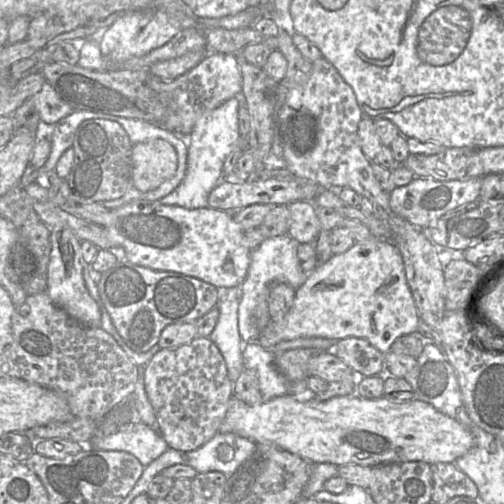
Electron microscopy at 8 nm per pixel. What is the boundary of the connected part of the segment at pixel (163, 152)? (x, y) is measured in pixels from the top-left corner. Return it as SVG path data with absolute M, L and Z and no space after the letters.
M152 139L132 146L132 186L141 192L156 189L177 169L174 147L163 139Z

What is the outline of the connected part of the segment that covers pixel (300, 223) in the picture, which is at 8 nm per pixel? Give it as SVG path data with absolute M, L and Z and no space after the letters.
M295 201L287 204L290 212L288 235L298 243L314 242L321 231L314 204Z

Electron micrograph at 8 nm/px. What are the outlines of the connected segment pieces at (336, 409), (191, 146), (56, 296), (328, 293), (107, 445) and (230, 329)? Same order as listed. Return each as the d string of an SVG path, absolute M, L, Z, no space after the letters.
M359 395L336 396L324 402L298 401L293 396L280 396L258 405L247 405L232 396L218 433L234 433L255 443L272 442L310 463L331 463L337 466L357 464L375 467L391 463L423 461L428 464L454 463L474 445L470 430L431 404L421 400L393 402L386 397L367 399Z
M234 96L218 107L205 112L195 123L191 133L183 137L188 144L185 176L170 194L159 199L159 204L180 206L186 209L208 207L209 193L221 181L224 161L240 137L238 108L239 100Z
M60 228L51 229L50 242L51 252L46 288L50 299L81 324L95 328L100 327L100 309L90 296L83 280L83 268L86 264L82 259L81 241L70 229Z
M369 239L368 241L356 242L350 249L344 253L333 255L329 260L318 264L308 275L306 281L295 291L294 302L286 316L277 322L270 321L262 330L257 343L265 349L271 349L281 341L293 340L302 337L319 337L330 340L340 340L347 337L363 338L369 341L375 348L383 354L390 351L394 341L402 335L410 334L419 328L419 316L410 288L407 284L404 262L402 256L392 241Z
M140 422L121 427L106 437L95 437L82 444L82 451L125 451L135 456L143 467L159 458L169 446L155 429Z
M240 286L227 288L226 299L217 302L217 324L208 336L220 350L227 366L228 377L234 384L244 370L242 350L244 342L238 328L238 308L242 299Z

